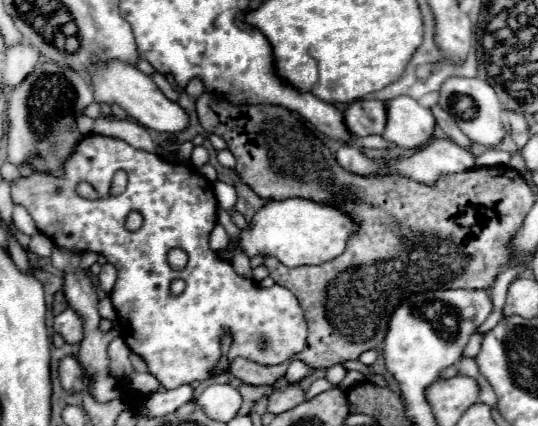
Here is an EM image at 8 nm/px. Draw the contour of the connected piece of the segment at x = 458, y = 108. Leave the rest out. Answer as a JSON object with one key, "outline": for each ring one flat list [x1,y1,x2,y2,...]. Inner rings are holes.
{"outline":[[448,78,444,88,440,88,438,104,450,112,458,124,458,128,474,142,486,148,496,148,506,138,506,128,502,122,502,102,498,100,494,88,480,78]]}

